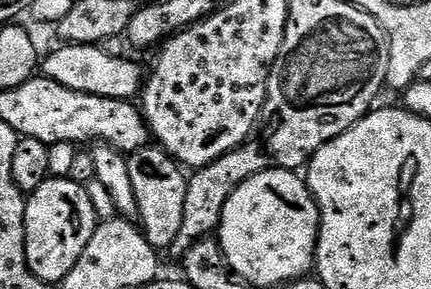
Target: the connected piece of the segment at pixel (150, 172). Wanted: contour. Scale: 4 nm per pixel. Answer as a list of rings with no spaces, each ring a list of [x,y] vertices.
[[[150,145],[128,156],[132,188],[138,202],[137,219],[148,243],[158,249],[172,248],[183,226],[183,201],[187,198],[187,175],[172,155]]]

